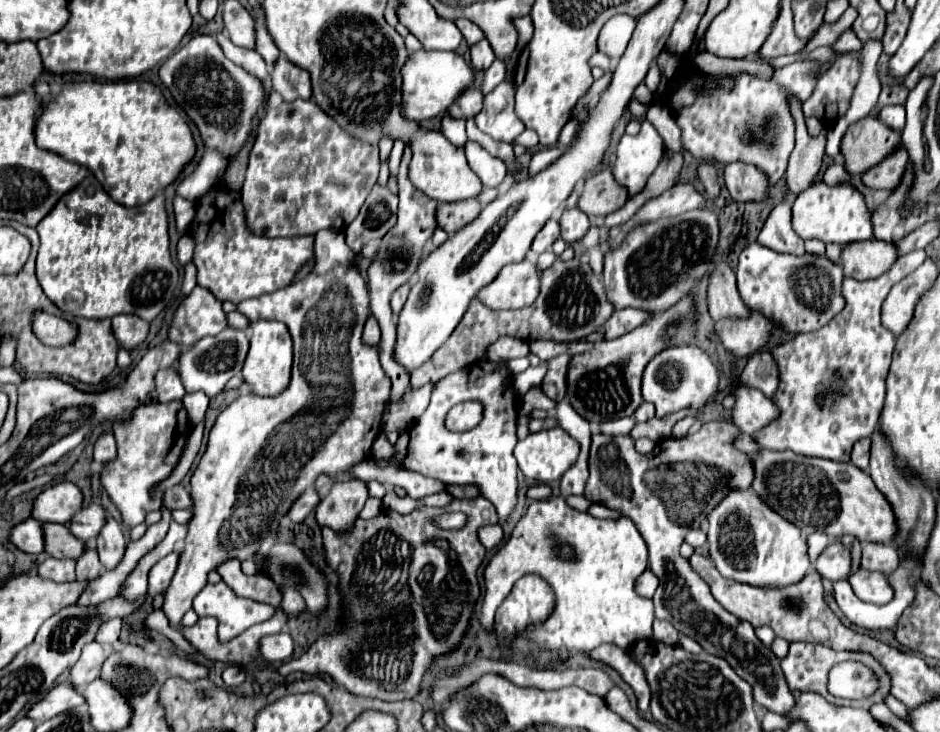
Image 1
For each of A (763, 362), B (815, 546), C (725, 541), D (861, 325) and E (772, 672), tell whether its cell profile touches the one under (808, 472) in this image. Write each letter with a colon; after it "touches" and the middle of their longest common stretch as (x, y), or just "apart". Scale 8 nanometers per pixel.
A: apart
B: touches (822, 532)
C: touches (778, 512)
D: touches (806, 455)
E: touches (753, 469)

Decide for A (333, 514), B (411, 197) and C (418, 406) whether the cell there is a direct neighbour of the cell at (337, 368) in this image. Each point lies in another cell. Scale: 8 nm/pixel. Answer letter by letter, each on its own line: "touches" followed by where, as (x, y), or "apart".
A: touches (343, 481)
B: touches (384, 372)
C: touches (382, 415)

